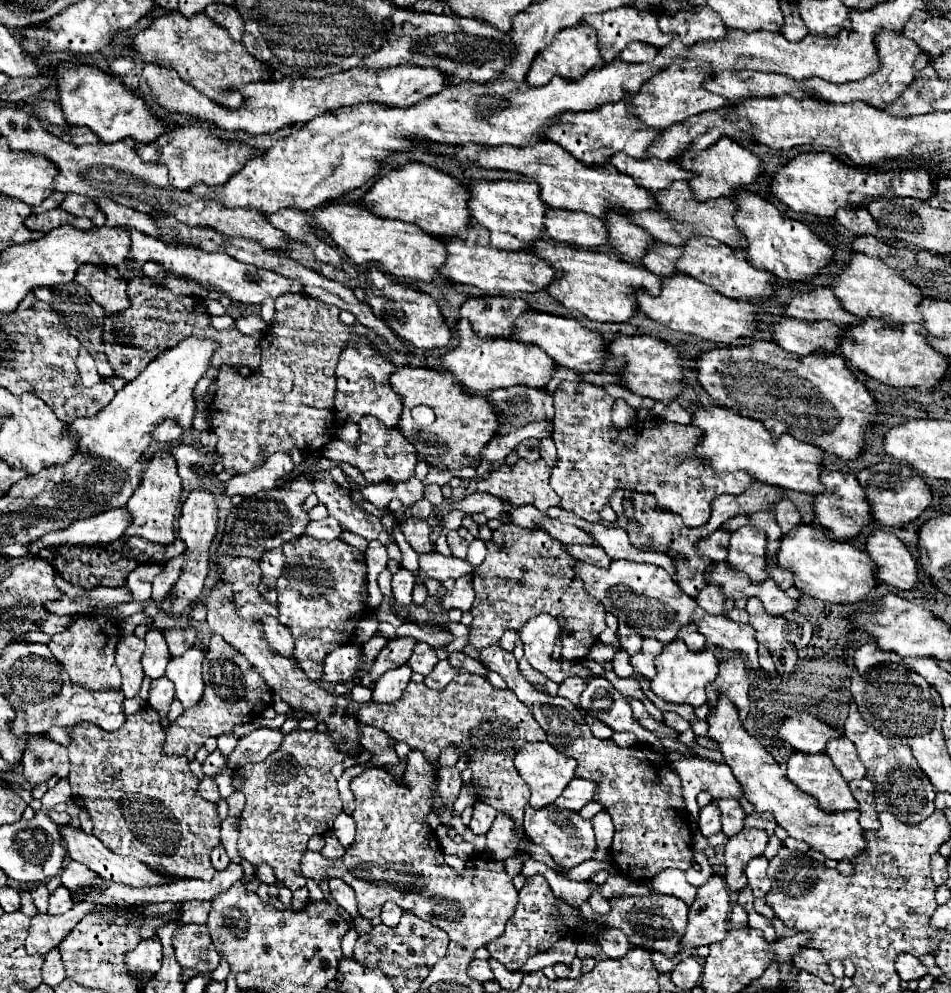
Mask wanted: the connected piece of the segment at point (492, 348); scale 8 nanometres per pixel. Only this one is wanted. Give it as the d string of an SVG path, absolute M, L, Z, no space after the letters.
M466 319L458 321L454 335L456 335L454 345L446 349L446 353L440 357L440 363L454 377L454 381L472 391L486 393L498 387L512 387L512 385L528 385L544 389L552 377L550 371L554 367L554 361L548 359L548 355L540 347L524 345L504 337L478 339Z

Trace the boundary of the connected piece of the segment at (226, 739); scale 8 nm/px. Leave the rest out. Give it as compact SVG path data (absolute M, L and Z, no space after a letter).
M234 733L220 735L220 737L218 737L218 749L220 749L220 751L226 755L226 757L230 755L230 751L234 751L236 743L238 743L238 739L236 739L236 735L234 735Z

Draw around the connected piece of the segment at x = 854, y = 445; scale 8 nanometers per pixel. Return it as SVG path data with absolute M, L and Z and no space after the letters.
M752 341L748 345L736 347L716 347L704 351L696 357L696 377L702 389L718 403L732 411L738 411L744 417L758 419L776 435L788 433L802 443L820 447L824 453L856 459L864 445L864 431L872 423L880 423L876 413L880 411L868 389L860 379L852 375L848 365L842 361L842 355L830 351L814 351L810 355L796 355L784 351L774 341Z

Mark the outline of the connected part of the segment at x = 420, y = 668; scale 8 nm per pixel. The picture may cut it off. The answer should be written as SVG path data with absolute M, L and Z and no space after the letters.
M416 643L414 651L412 651L412 657L408 659L406 665L410 665L412 671L416 671L416 673L428 675L434 669L436 663L438 663L436 651L428 643Z

